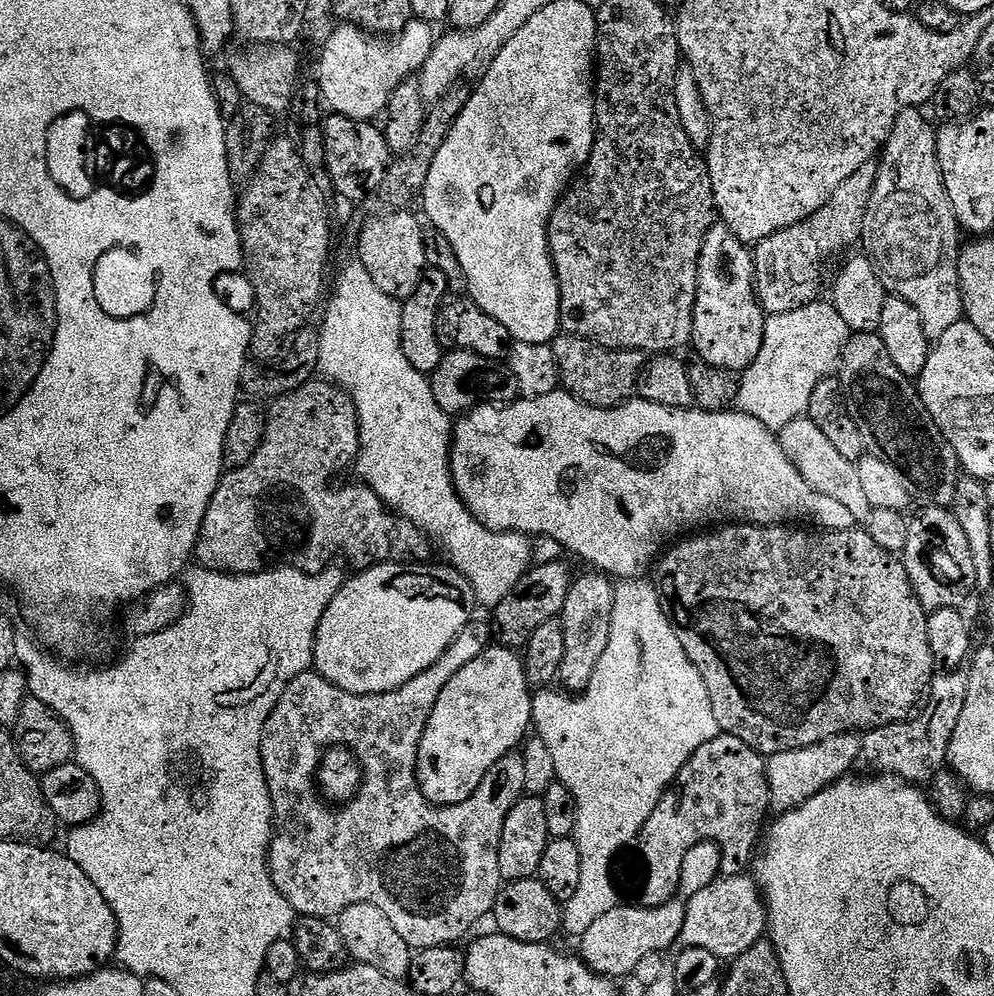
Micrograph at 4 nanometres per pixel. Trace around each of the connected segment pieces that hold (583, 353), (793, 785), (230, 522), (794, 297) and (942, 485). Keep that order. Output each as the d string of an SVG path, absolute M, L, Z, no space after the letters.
M567 334L557 336L551 345L558 362L563 391L583 404L595 408L617 408L619 404L626 404L637 395L640 373L646 363L645 353L604 348L601 344L593 344L580 336Z
M844 732L841 736L831 736L814 746L786 750L767 757L771 811L776 814L792 812L814 798L814 794L826 790L835 780L843 780L857 767L860 742L861 737L857 733Z
M316 378L290 396L282 396L267 409L268 425L262 446L254 458L241 468L225 471L214 498L208 504L196 543L195 559L210 572L227 572L233 576L251 576L273 566L296 568L299 572L321 571L320 536L328 544L344 551L357 569L389 562L428 562L433 559L433 541L427 532L402 516L385 508L372 489L363 483L335 488L328 479L339 460L355 461L360 454L360 419L356 403L342 388Z
M875 163L862 166L858 174L850 174L838 190L834 190L832 199L822 210L810 214L802 222L789 228L770 234L762 243L755 245L754 283L760 306L768 316L790 314L802 310L808 304L815 304L821 299L820 275L824 272L828 260L844 252L856 239L866 232L868 203L876 189L878 168Z
M861 332L849 339L844 355L838 365L838 379L843 387L844 395L850 405L852 417L864 435L865 449L871 455L888 460L912 483L913 489L925 492L931 503L938 508L951 509L953 504L948 496L956 496L962 479L960 459L950 446L950 442L942 434L942 430L934 422L930 410L926 410L926 402L922 402L919 387L913 377L902 374L898 366L894 366L894 358L890 358L890 350L886 350L886 342L875 332Z

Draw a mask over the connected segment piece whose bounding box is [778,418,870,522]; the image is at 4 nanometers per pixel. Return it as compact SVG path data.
M801 418L790 422L784 429L778 432L780 445L784 447L794 466L800 471L800 476L806 478L806 482L818 494L826 494L830 498L842 502L850 514L854 514L857 522L868 519L870 505L866 494L862 490L862 482L858 478L858 470L853 461L842 458L837 448L830 443L830 438L814 426L814 422L807 418Z

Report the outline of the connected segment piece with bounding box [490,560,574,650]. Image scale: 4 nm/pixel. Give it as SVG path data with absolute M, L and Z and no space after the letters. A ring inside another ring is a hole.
M552 560L549 564L537 566L531 567L527 575L519 580L515 590L493 609L490 618L493 639L501 647L513 650L526 648L534 630L538 630L546 621L557 619L564 611L566 594L572 585L574 572L560 560Z

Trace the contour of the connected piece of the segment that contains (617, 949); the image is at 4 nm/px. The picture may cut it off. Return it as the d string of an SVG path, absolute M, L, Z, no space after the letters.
M712 841L698 843L698 845L694 846L693 849L686 854L685 861L682 862L681 873L679 874L679 890L677 892L679 898L674 898L670 902L663 903L662 906L658 907L646 907L641 904L634 904L634 906L617 904L607 911L606 914L602 914L580 937L578 942L578 944L580 944L580 958L592 972L599 976L607 976L611 979L619 980L618 978L622 976L628 975L629 977L633 975L638 963L642 962L647 954L663 953L666 951L666 948L672 944L674 946L679 941L682 926L685 925L687 901L692 898L694 894L698 893L698 891L710 886L711 882L719 879L721 875L720 868L720 846Z

